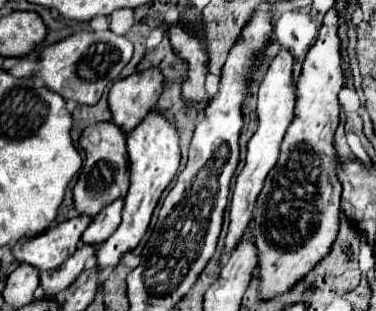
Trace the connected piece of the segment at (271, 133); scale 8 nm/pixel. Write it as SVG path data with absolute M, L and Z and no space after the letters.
M280 49L280 53L270 63L266 77L260 83L260 89L258 89L258 121L260 123L258 123L258 129L256 129L254 137L248 143L246 165L240 171L240 175L236 177L234 199L230 203L230 229L228 229L228 235L226 235L224 255L228 255L236 247L238 239L244 235L248 223L252 221L252 205L254 205L254 201L258 199L258 195L264 187L264 179L266 179L268 171L276 165L286 129L294 121L294 107L296 107L296 79L294 79L294 73L292 73L294 63L296 63L294 55L288 49Z

